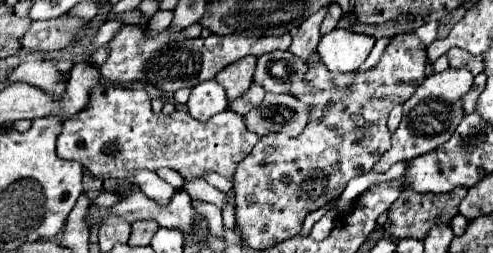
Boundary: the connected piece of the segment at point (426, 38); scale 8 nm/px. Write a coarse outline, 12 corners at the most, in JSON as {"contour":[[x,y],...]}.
{"contour":[[428,21],[415,34],[423,44],[437,39],[439,22]]}

